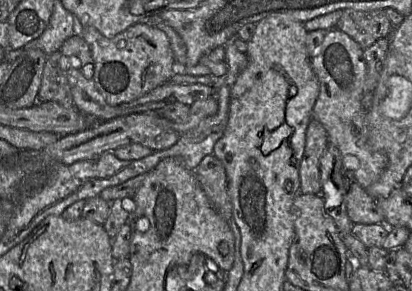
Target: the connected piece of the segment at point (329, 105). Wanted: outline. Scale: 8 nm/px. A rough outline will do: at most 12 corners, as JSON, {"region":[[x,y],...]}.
{"region":[[327,31],[311,66],[313,118],[366,189],[388,165],[369,149],[364,49]]}

